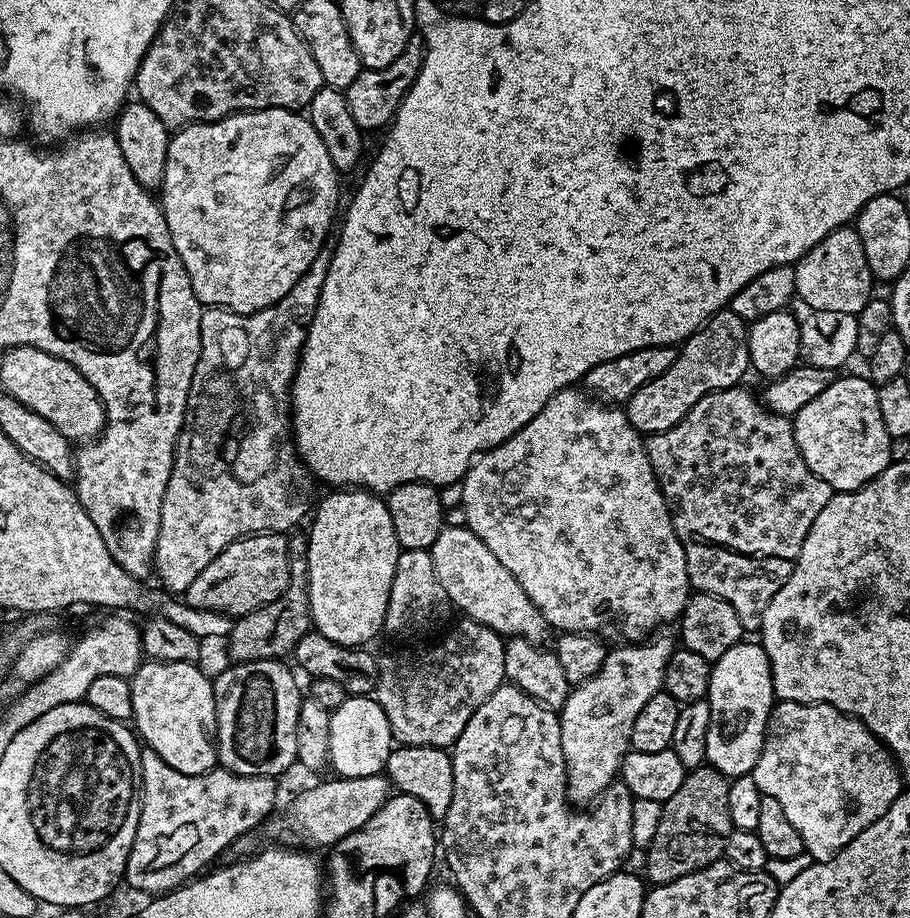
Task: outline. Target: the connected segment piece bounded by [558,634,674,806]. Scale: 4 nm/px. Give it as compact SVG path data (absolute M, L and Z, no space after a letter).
M664 634L653 635L647 642L628 642L613 647L598 674L575 685L563 708L559 709L568 798L573 805L588 806L603 796L619 773L624 756L630 751L638 710L642 710L642 706L663 689L674 644L670 637L660 635Z

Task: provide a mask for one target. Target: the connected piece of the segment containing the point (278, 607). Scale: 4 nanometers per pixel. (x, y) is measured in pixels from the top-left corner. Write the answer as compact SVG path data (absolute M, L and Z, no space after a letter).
M303 535L291 537L288 546L288 574L291 580L288 589L274 602L263 604L253 612L239 617L227 636L228 655L233 661L275 660L292 654L296 643L310 631L312 611L308 605L308 561L305 556L306 540Z

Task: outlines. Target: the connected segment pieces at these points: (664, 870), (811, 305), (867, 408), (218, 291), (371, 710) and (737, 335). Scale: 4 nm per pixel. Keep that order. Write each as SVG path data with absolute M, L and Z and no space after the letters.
M701 766L685 775L682 786L662 805L662 818L652 845L646 849L648 865L643 875L649 885L665 884L674 878L702 870L724 855L726 838L733 832L730 818L730 780L716 768Z
M845 226L826 234L822 242L806 252L801 260L795 261L796 296L805 304L805 309L821 312L822 310L838 310L842 314L855 316L866 306L868 300L873 299L872 284L874 277L870 266L866 262L866 250L862 246L862 238L856 233L855 227Z
M863 375L860 376L833 379L832 384L826 386L826 390L822 390L822 394L814 398L814 402L806 402L806 406L802 406L802 410L798 410L792 420L794 438L798 442L798 450L806 466L810 466L810 470L814 470L814 474L818 474L822 482L832 487L833 493L857 492L893 463L890 452L892 437L888 435L886 426L882 426L877 385Z
M259 108L257 112L235 112L232 116L224 116L221 120L203 124L188 124L185 128L171 133L166 150L166 166L164 181L158 189L158 203L164 210L166 226L170 230L170 238L174 242L174 250L178 250L178 258L182 258L182 266L186 266L186 274L190 274L190 286L200 300L201 305L214 308L227 308L245 316L258 310L266 310L274 306L290 290L294 290L294 282L310 270L314 258L325 251L324 239L332 228L332 219L337 219L336 203L340 200L341 177L336 171L334 162L330 162L330 150L326 150L326 142L314 130L312 121L307 115L291 108Z
M371 695L367 696L349 696L332 712L330 718L330 752L328 754L328 763L331 771L337 777L349 776L358 778L359 776L374 776L384 772L384 764L392 753L394 741L390 722L386 722L386 714L382 706Z
M718 310L713 316L709 316L706 323L700 325L697 332L692 333L687 340L679 345L674 362L670 370L666 370L660 376L642 385L641 388L626 402L628 420L638 429L641 434L651 434L654 432L665 432L670 430L706 394L717 392L723 388L734 388L741 383L744 375L749 375L750 365L748 362L748 324L738 314L731 310Z

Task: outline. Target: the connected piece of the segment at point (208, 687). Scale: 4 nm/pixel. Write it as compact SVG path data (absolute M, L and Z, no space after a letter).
M148 660L137 668L130 683L131 723L146 747L154 750L166 766L174 766L178 774L201 776L212 772L218 764L216 699L213 681L202 674L198 664Z

